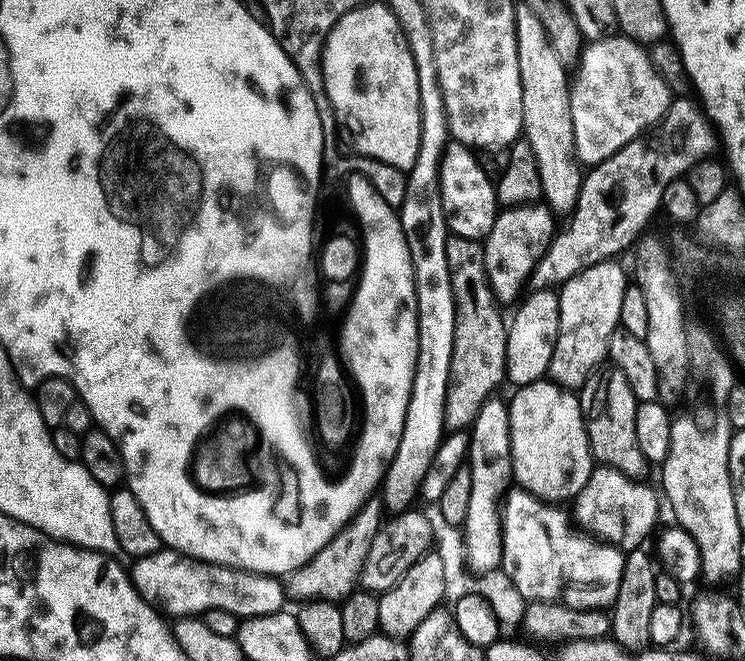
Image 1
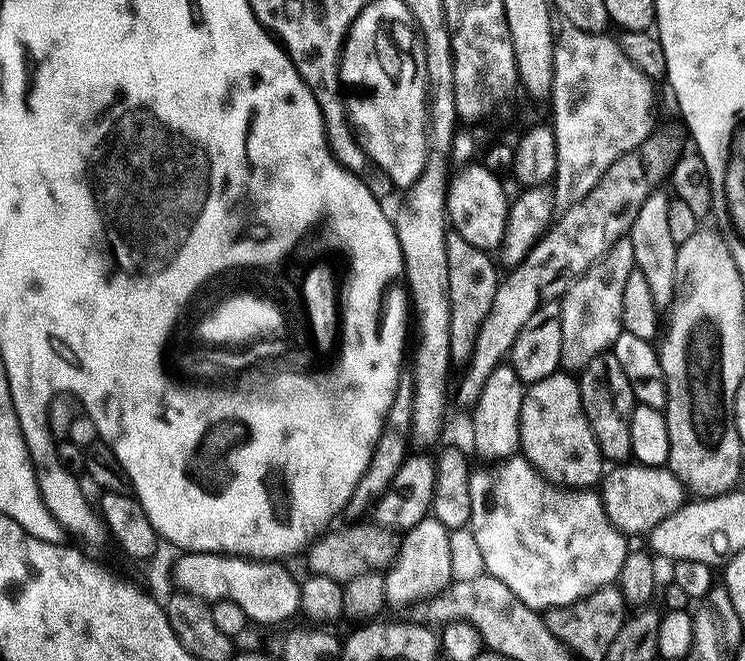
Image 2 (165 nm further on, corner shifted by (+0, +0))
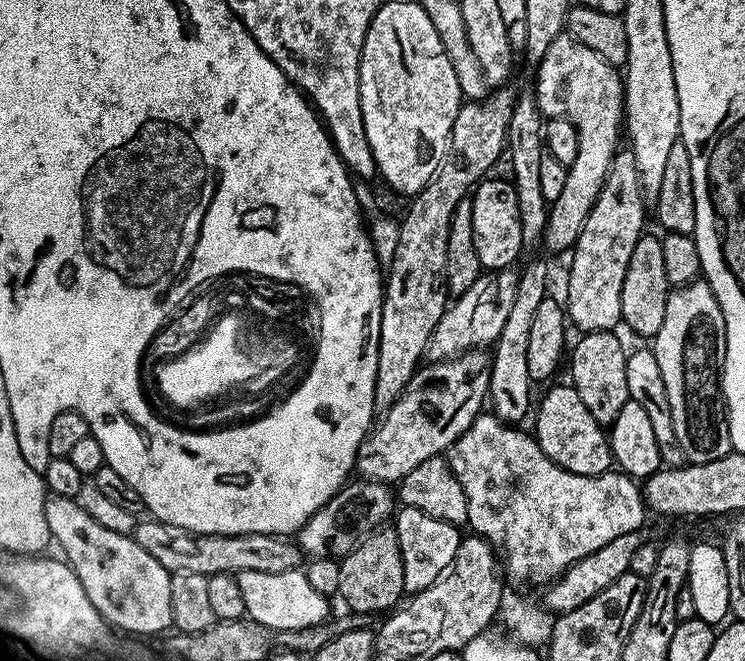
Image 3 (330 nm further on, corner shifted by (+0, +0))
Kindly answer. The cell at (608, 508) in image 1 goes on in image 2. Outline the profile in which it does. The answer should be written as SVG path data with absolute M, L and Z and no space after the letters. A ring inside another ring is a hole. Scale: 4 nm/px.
M624 462L607 473L602 480L604 509L613 525L625 534L652 531L662 518L674 514L686 503L686 489L667 466L655 468L635 462ZM612 472L612 473L611 473ZM685 495L685 496L684 496Z

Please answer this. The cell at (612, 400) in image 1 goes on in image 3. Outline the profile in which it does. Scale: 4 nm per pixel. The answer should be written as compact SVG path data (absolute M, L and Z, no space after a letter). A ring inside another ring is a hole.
M615 331L607 332L585 332L579 338L580 341L576 345L571 345L570 360L572 356L572 380L571 387L575 388L578 398L582 398L582 402L586 402L586 410L590 410L590 414L594 414L596 421L602 426L610 426L614 422L614 418L618 418L618 410L622 410L622 406L626 406L628 399L628 387L626 386L626 358L628 352L622 341L616 337Z

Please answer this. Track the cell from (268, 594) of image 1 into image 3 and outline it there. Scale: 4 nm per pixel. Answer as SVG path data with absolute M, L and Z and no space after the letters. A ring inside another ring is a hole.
M246 570L237 577L242 586L242 596L248 603L247 619L253 620L276 632L293 632L303 628L313 628L329 619L329 597L318 594L310 586L303 571L282 574L261 574L258 570Z

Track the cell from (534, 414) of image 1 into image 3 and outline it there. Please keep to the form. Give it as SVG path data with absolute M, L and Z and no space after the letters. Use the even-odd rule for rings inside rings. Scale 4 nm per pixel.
M560 384L548 392L548 397L536 412L534 435L540 449L558 466L583 476L601 476L613 467L612 446L605 429L586 410L586 402L578 398L575 388Z

